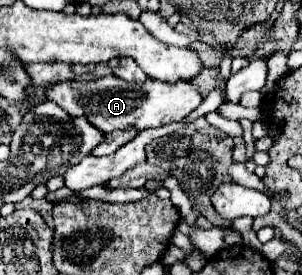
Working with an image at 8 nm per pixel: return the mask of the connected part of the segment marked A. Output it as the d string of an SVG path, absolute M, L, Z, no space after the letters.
M116 75L92 81L62 81L48 85L44 89L44 99L56 101L70 117L90 119L90 123L94 123L94 127L98 127L102 133L130 127L134 127L136 131L144 131L150 127L176 123L188 117L202 103L202 97L196 87L186 81L180 81L176 85L168 85L154 79L146 79L144 83L126 83Z

